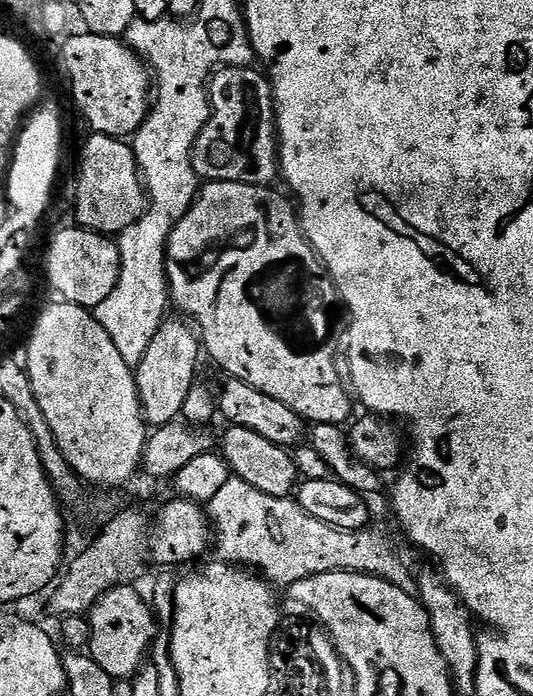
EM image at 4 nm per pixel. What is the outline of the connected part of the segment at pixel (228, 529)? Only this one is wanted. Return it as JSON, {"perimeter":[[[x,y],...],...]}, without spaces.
{"perimeter":[[[230,478],[226,486],[214,494],[206,511],[214,529],[214,548],[220,551],[219,559],[255,570],[273,586],[290,586],[318,574],[357,572],[382,578],[411,596],[420,595],[413,569],[404,565],[403,558],[380,532],[344,532],[318,518],[310,518],[295,499],[262,494],[262,490],[254,490],[250,482],[235,478]]]}

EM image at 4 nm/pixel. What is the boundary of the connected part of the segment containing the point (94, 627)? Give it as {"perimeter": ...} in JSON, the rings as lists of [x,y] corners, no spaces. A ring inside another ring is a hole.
{"perimeter":[[[133,585],[111,588],[88,614],[91,626],[89,655],[115,680],[131,679],[140,671],[146,658],[146,648],[156,632],[153,607],[135,588]]]}

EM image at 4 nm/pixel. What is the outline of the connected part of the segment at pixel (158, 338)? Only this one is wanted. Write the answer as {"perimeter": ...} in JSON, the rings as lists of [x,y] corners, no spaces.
{"perimeter":[[[165,319],[158,334],[154,334],[150,346],[146,346],[142,362],[134,368],[140,411],[145,421],[152,426],[179,421],[186,406],[186,394],[190,394],[192,385],[198,380],[196,359],[202,356],[202,344],[193,325],[180,320]]]}

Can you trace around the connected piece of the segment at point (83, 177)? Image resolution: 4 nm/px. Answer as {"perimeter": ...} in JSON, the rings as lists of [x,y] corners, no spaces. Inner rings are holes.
{"perimeter":[[[92,134],[89,137],[84,144],[84,153],[80,156],[80,181],[76,184],[75,223],[92,232],[119,234],[136,223],[144,214],[146,189],[140,179],[140,167],[136,165],[136,156],[132,152],[131,143],[115,136]]]}

